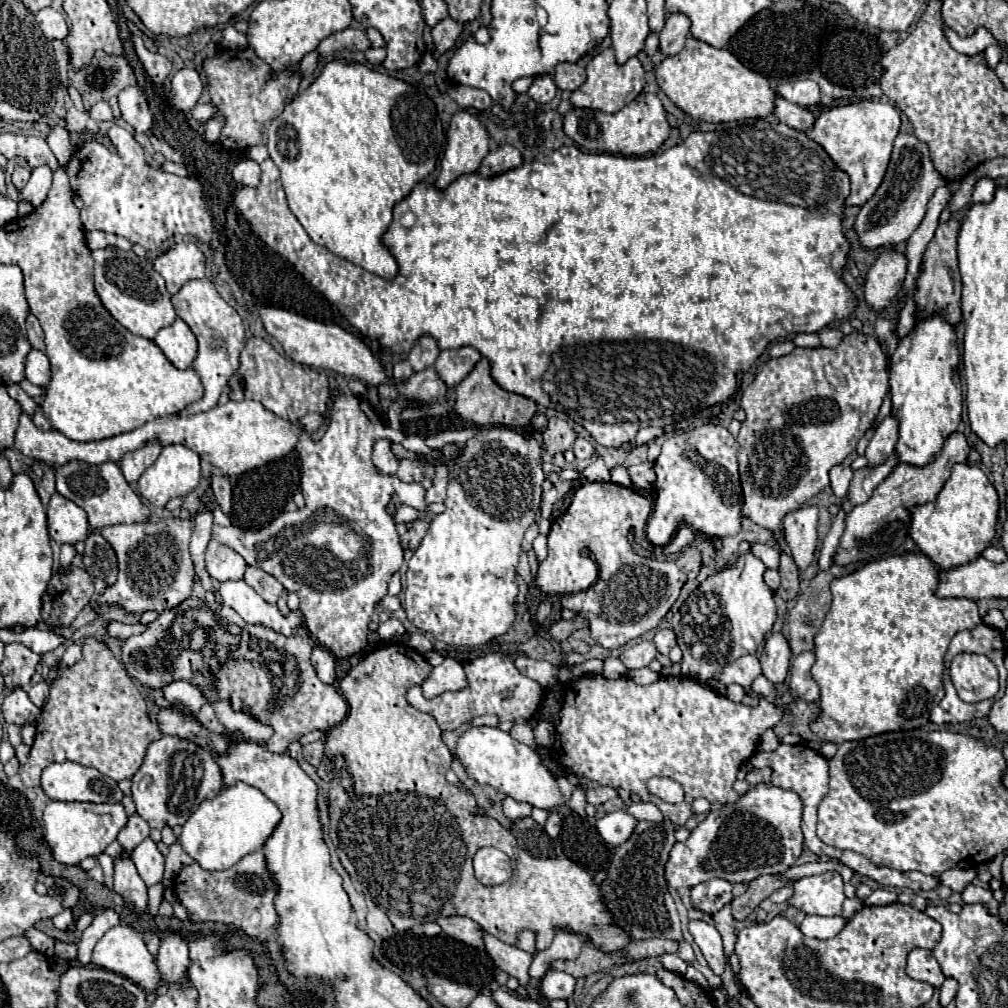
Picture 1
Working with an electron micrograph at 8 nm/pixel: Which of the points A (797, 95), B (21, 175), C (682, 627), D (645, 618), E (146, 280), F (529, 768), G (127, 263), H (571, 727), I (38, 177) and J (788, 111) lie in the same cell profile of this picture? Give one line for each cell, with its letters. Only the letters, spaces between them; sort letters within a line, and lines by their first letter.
A
B
C
D
E G
F
H
I
J

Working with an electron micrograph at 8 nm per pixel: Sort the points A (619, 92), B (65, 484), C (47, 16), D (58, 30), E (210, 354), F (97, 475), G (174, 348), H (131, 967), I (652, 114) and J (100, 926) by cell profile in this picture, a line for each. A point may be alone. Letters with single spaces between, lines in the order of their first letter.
A
B F
C D
E
G
H
I
J

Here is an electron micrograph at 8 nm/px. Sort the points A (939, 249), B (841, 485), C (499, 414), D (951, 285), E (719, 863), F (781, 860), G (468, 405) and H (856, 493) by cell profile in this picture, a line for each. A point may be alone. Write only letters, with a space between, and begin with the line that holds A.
A D
B
C G
E F
H

